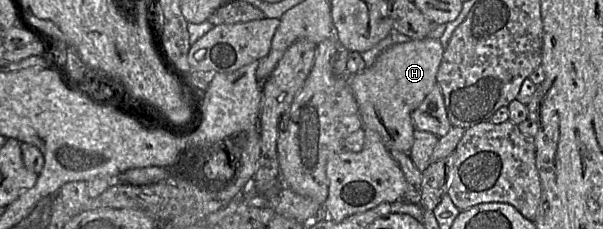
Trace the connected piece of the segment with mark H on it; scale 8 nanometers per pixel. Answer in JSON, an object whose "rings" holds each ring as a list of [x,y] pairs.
{"rings":[[[411,39],[388,47],[371,67],[347,77],[363,126],[376,131],[387,149],[397,149],[409,155],[415,131],[412,113],[435,85],[444,50],[439,39]]]}

